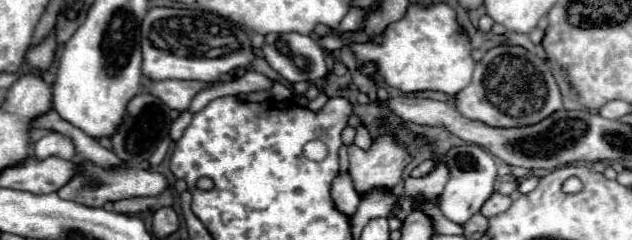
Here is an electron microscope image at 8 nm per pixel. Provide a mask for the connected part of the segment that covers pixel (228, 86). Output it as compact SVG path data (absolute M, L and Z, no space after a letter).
M248 71L244 77L240 77L236 81L218 83L218 85L212 85L212 87L200 91L190 105L190 111L198 113L200 109L204 109L204 105L208 105L208 101L212 101L216 97L240 95L240 93L252 93L252 91L270 91L272 85L274 85L274 81L270 77L256 73L256 71Z

